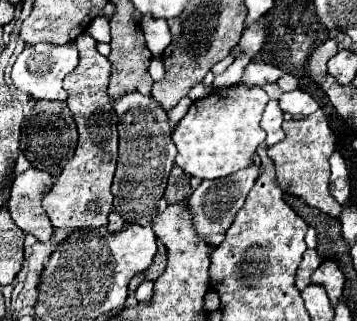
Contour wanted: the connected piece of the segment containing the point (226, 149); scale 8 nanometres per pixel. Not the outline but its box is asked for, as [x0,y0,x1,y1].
[173,86,269,180]

